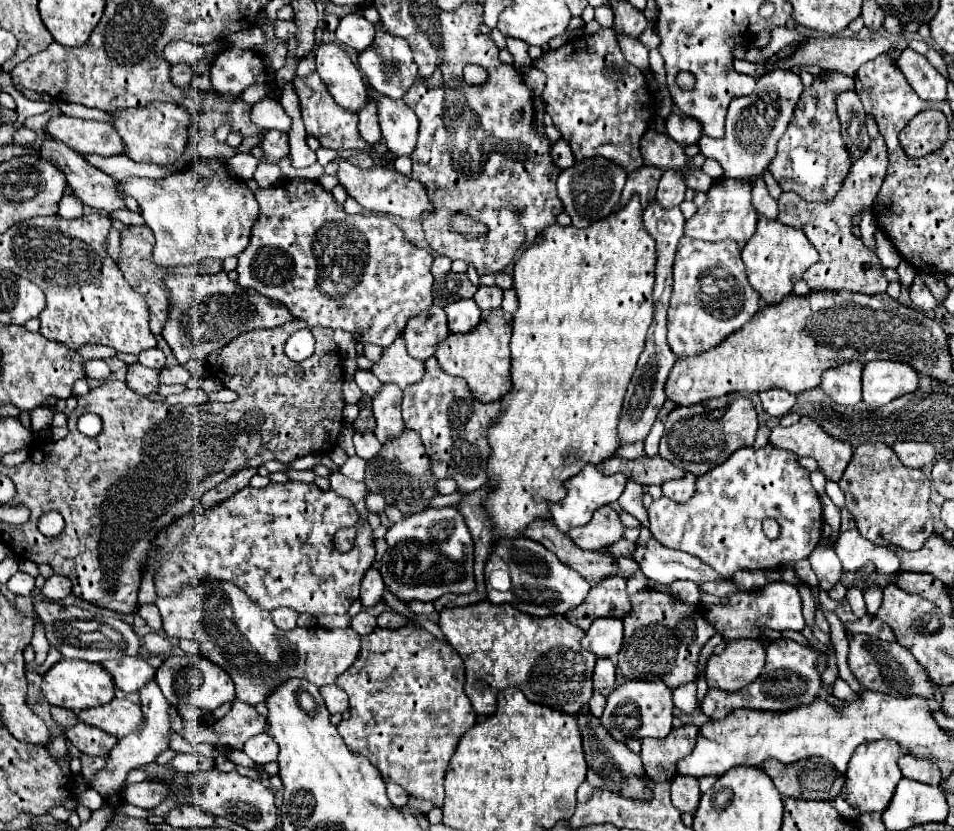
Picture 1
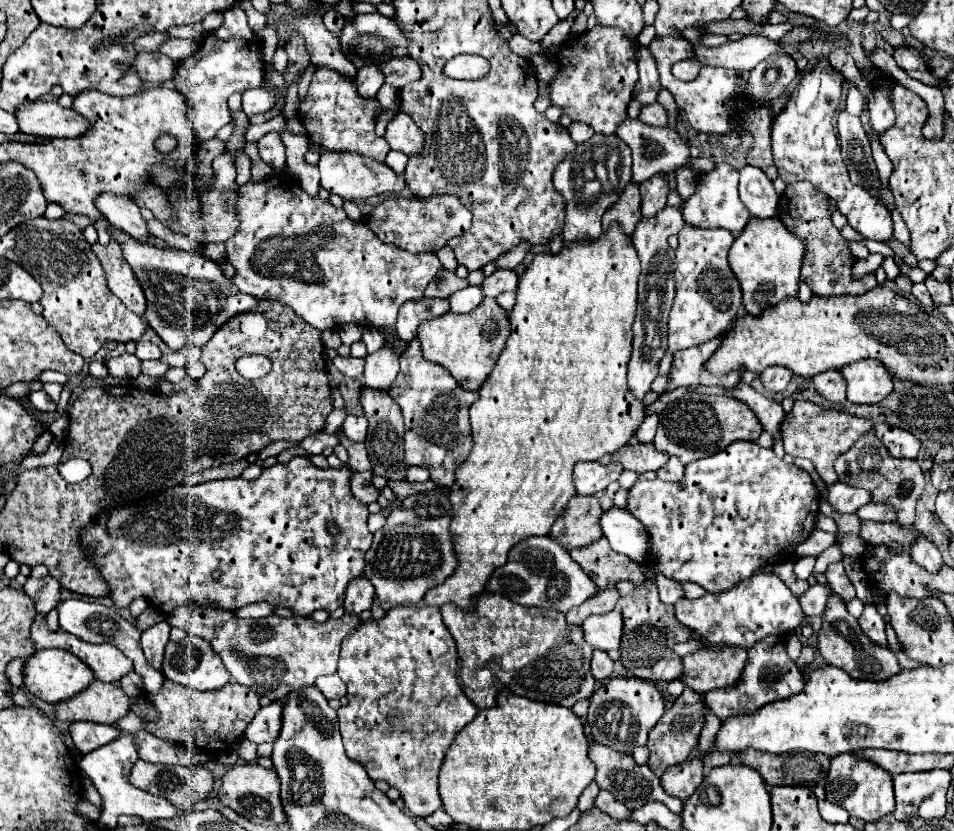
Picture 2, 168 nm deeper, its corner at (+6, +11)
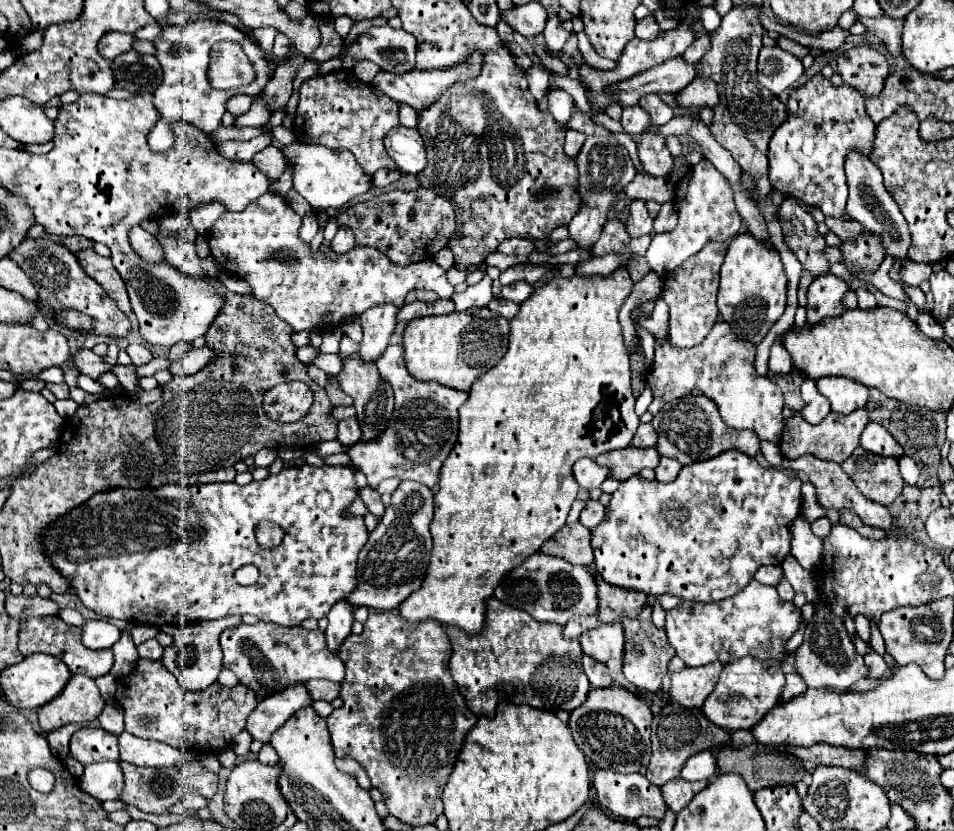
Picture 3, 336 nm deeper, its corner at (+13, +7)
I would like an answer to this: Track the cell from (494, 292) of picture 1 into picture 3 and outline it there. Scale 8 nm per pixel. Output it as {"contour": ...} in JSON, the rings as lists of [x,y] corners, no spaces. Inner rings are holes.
{"contour":[[[512,282],[508,286],[502,286],[502,292],[500,296],[506,298],[506,300],[512,300],[516,304],[522,304],[530,294],[532,294],[532,286],[528,282]]]}

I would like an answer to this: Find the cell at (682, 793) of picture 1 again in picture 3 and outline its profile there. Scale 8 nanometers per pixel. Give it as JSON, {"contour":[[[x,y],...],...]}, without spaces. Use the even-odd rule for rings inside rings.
{"contour":[[[676,778],[676,780],[670,780],[668,784],[660,786],[660,792],[662,792],[662,798],[668,804],[668,808],[678,814],[692,800],[692,796],[698,794],[706,784],[708,784],[708,780],[688,782],[688,780]]]}

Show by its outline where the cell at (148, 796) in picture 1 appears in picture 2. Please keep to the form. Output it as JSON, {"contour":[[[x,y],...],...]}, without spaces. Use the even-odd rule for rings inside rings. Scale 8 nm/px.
{"contour":[[[137,760],[133,764],[131,776],[129,776],[131,784],[135,788],[141,788],[149,794],[161,796],[165,800],[169,800],[179,812],[187,812],[191,810],[193,804],[203,802],[211,792],[213,792],[213,772],[207,770],[205,766],[197,766],[197,768],[187,768],[187,766],[167,766],[167,764],[147,764],[143,760]]]}

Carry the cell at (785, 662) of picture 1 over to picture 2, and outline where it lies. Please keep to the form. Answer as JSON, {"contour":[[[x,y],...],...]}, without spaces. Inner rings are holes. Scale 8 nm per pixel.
{"contour":[[[767,636],[767,640],[759,640],[759,644],[755,644],[755,648],[751,648],[751,652],[747,652],[747,662],[745,662],[745,668],[741,672],[739,684],[727,686],[727,688],[717,688],[715,692],[707,692],[707,696],[703,696],[703,698],[705,698],[707,708],[719,720],[725,722],[727,718],[737,716],[739,712],[749,714],[749,712],[763,708],[765,704],[771,704],[775,700],[783,700],[783,698],[789,698],[793,694],[799,694],[803,684],[805,684],[805,678],[797,670],[795,662],[787,656],[785,644],[781,642],[781,638]]]}

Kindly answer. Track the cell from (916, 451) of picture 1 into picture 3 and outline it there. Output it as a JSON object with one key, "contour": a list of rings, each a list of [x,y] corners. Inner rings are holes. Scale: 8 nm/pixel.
{"contour":[[[870,422],[868,428],[864,428],[860,436],[860,446],[878,456],[892,456],[892,458],[904,456],[904,450],[894,440],[894,436],[882,424],[874,424],[874,422]]]}

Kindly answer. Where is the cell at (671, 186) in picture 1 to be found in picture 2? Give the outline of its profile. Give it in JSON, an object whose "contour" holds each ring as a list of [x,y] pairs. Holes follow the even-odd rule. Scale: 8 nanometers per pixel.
{"contour":[[[663,174],[653,176],[651,180],[645,180],[639,184],[641,190],[641,214],[645,218],[655,216],[665,204],[667,204],[667,192],[669,186],[663,180]]]}

